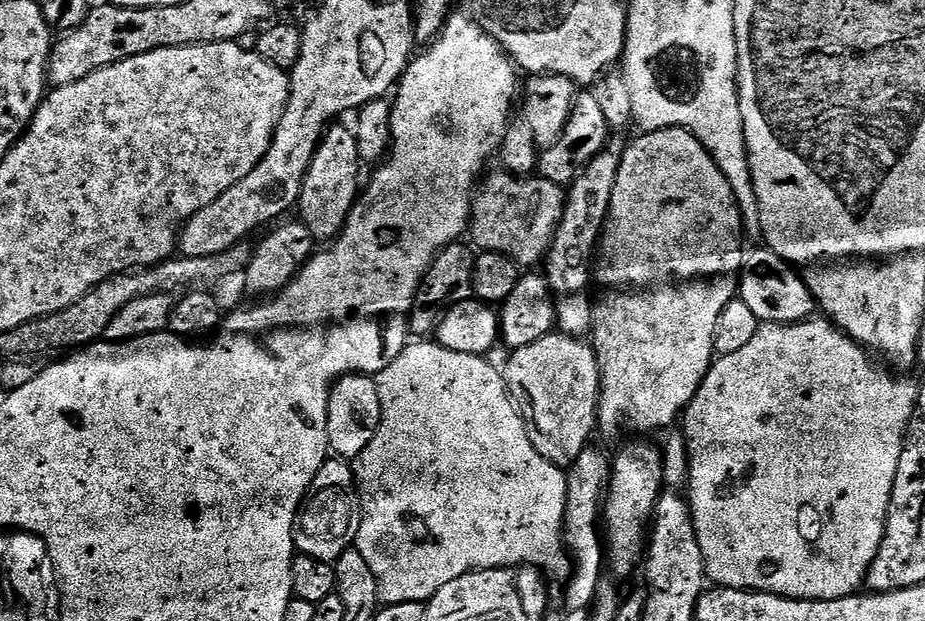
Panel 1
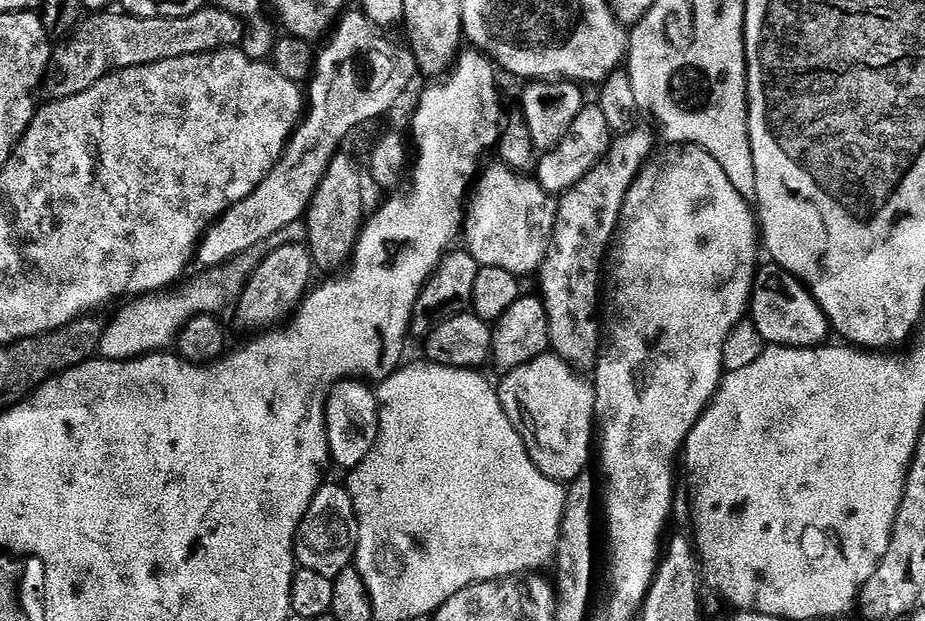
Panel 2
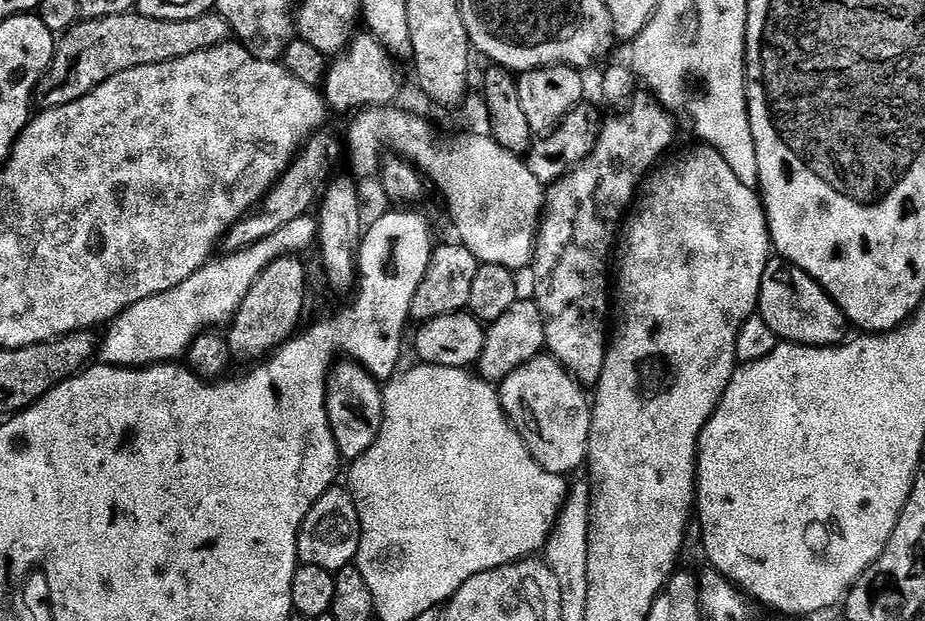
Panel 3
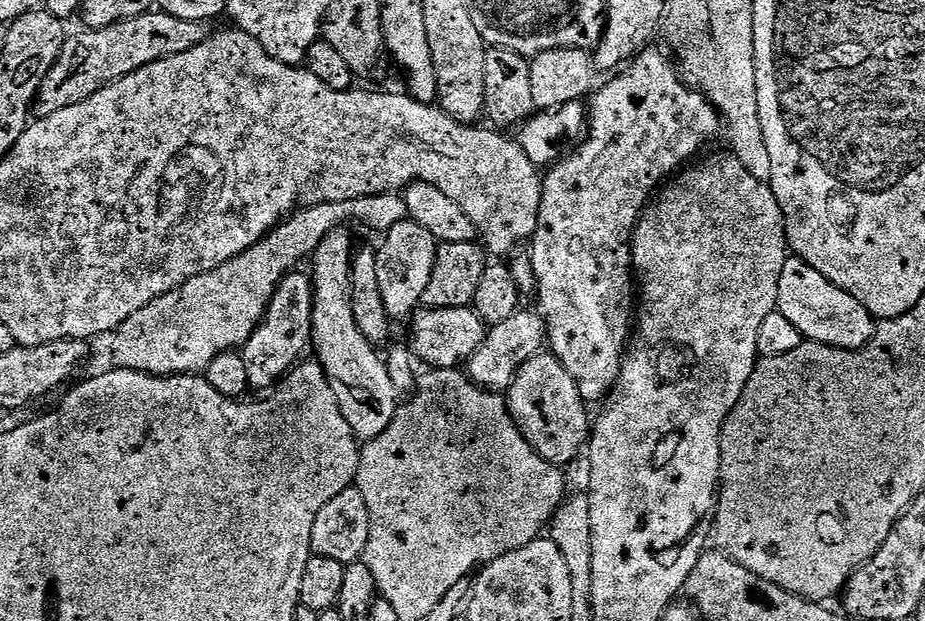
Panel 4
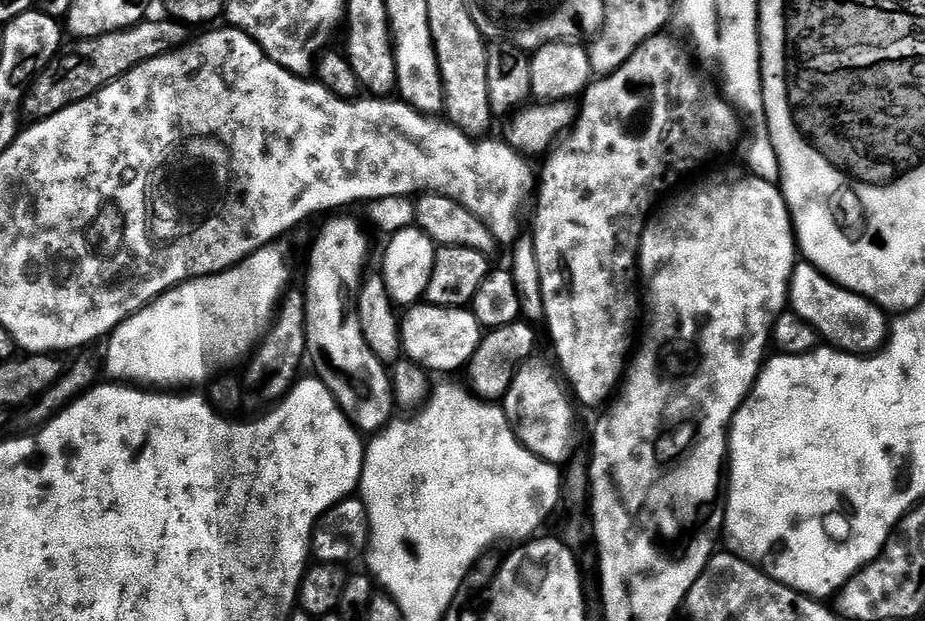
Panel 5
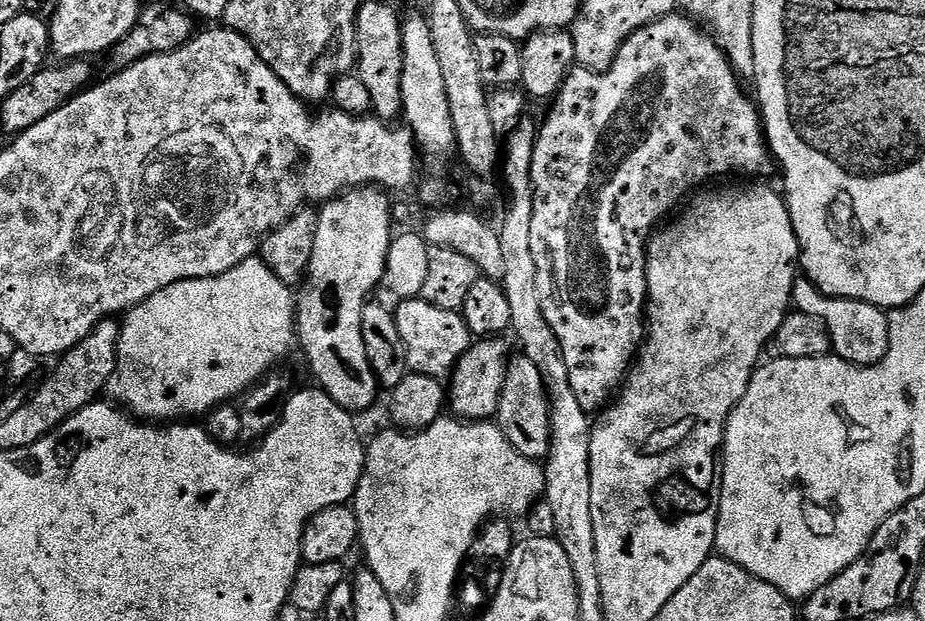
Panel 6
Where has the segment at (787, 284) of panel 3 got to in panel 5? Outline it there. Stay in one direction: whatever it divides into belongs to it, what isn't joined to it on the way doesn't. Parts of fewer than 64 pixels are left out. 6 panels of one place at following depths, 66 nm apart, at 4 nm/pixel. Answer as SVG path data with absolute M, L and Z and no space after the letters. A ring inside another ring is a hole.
M799 263L792 271L789 303L793 313L837 351L865 356L875 353L885 343L888 333L885 313L864 296L854 295L844 288L837 287L807 263Z

